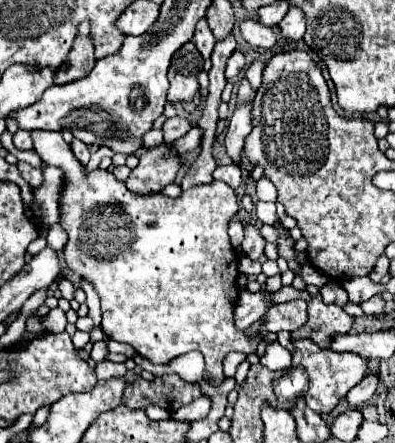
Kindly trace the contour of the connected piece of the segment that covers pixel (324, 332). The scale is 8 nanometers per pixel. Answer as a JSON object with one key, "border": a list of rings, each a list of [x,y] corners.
{"border":[[[282,287],[280,299],[286,297],[306,297],[308,303],[308,323],[298,331],[292,333],[292,339],[312,339],[320,349],[330,349],[334,335],[348,333],[354,325],[354,317],[346,315],[338,305],[326,305],[320,295],[308,295],[306,291],[298,291],[294,287]]]}

